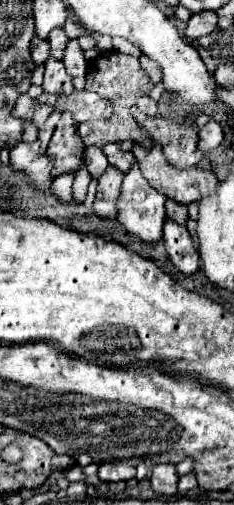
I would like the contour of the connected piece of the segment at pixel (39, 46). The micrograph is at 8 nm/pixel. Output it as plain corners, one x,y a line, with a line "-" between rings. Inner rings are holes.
38,36
32,38
32,44
30,44
30,54
32,54
32,60
34,64
44,64
44,60
48,60
50,56
50,46
46,40
40,40

